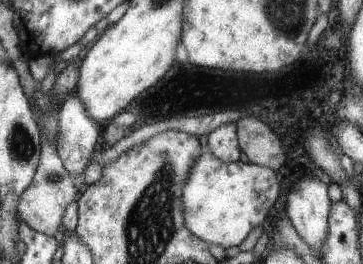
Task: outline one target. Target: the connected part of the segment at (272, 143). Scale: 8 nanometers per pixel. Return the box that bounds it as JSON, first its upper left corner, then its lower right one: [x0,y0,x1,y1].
[235,116,285,170]

